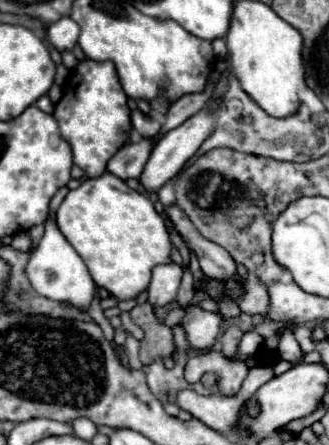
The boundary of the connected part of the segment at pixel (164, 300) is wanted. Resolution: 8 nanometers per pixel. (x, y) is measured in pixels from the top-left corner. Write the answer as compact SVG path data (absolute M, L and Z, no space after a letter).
M173 260L163 266L155 266L151 284L147 288L149 302L153 306L165 306L173 302L181 284L181 276L183 276L183 268L177 266Z

